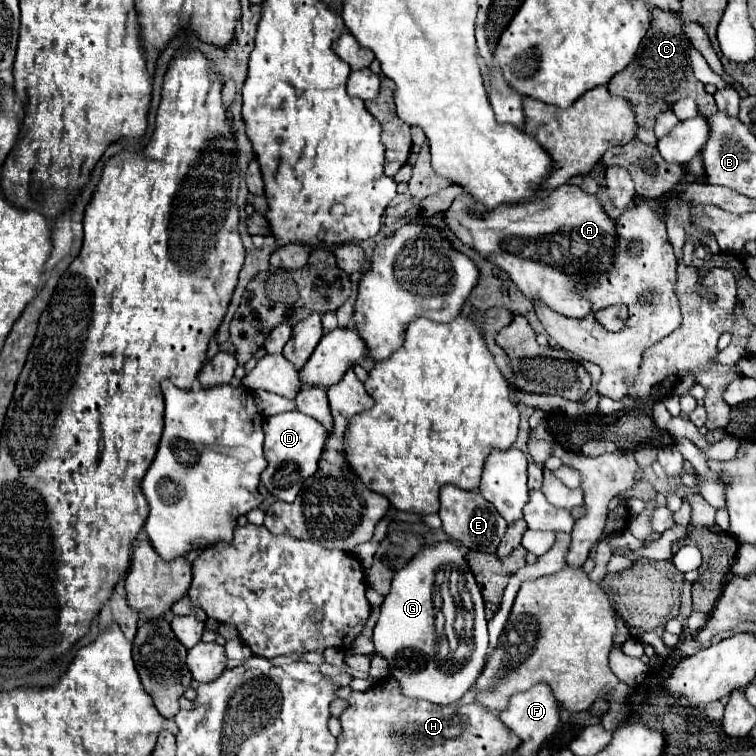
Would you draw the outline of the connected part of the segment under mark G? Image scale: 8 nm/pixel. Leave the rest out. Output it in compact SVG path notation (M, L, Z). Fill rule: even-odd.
M444 540L422 546L422 550L394 574L392 590L384 598L380 606L380 618L374 628L374 648L378 654L382 654L390 668L394 678L400 682L402 694L418 700L428 700L434 704L454 704L480 676L484 664L486 664L486 650L488 650L488 632L486 632L486 618L484 618L484 600L480 594L480 588L468 568L468 562L464 558L464 552L458 544ZM434 594L442 596L442 614L446 616L446 634L450 636L450 654L446 660L436 660L436 628L434 628Z

